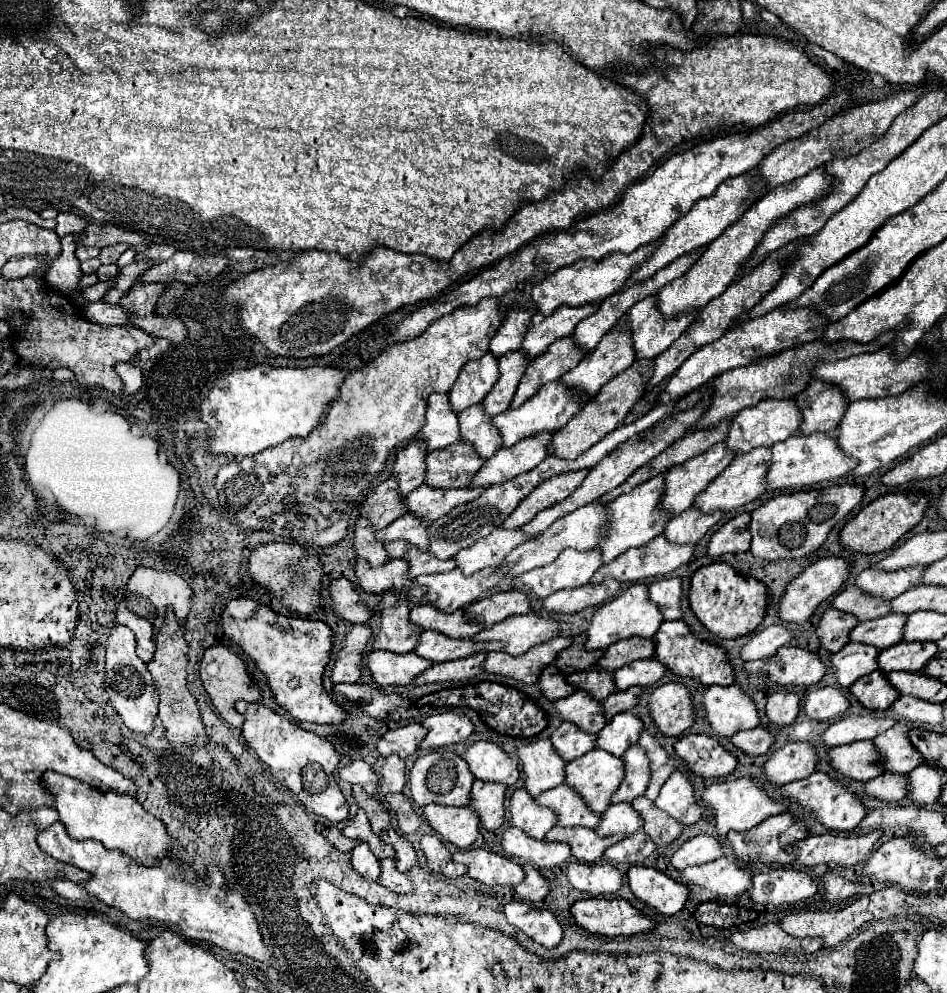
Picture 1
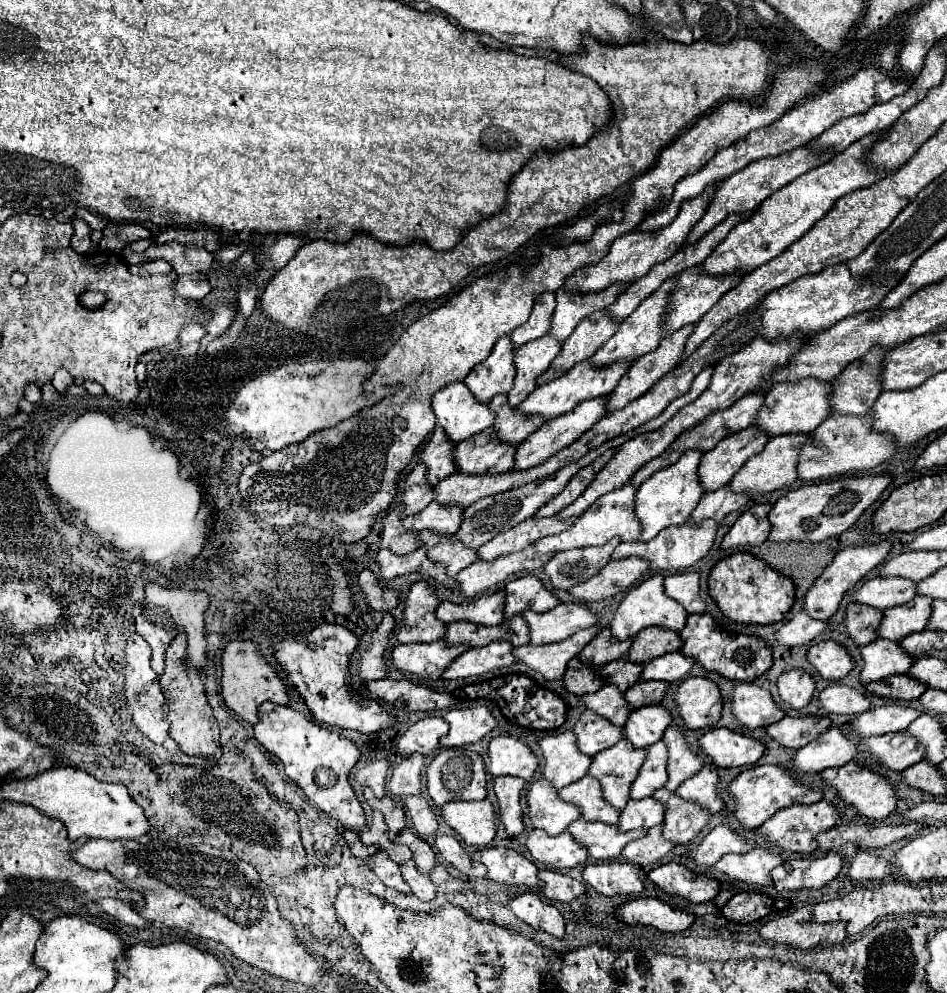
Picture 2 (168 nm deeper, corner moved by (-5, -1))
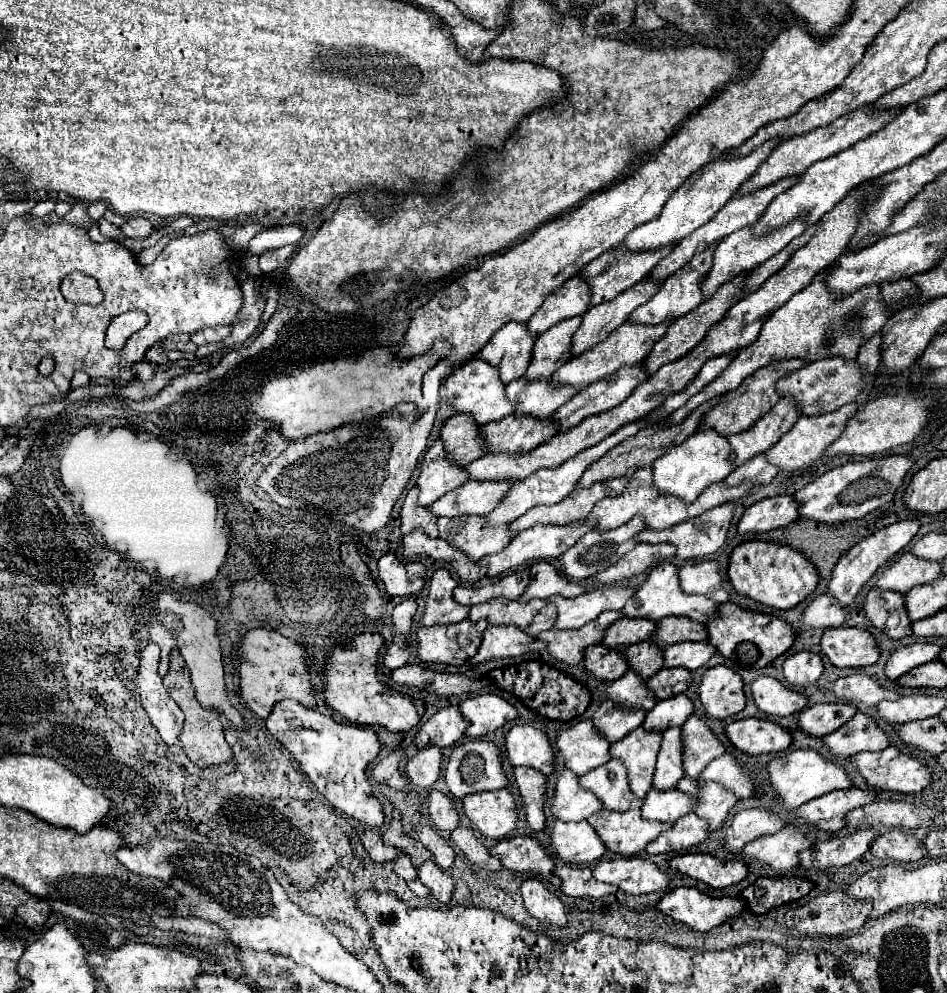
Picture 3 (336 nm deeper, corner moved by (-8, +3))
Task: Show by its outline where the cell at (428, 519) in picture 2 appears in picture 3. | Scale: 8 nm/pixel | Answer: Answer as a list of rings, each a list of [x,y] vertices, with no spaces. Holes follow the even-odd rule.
[[[465,481],[449,495],[437,499],[429,509],[437,517],[459,517],[459,515],[487,515],[503,501],[503,495],[513,487],[515,481]]]

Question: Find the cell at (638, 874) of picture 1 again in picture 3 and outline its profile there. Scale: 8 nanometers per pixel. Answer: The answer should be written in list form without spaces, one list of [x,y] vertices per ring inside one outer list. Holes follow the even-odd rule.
[[[687,853],[671,859],[671,869],[681,871],[713,889],[723,889],[727,885],[739,883],[747,877],[747,865],[739,859],[721,861],[705,853]]]

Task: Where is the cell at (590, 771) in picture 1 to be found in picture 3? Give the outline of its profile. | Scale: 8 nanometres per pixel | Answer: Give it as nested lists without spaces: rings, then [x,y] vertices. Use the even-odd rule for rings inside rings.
[[[637,727],[627,737],[611,745],[611,755],[621,759],[629,773],[629,785],[635,797],[643,799],[653,787],[653,765],[657,761],[657,749],[661,747],[663,731]]]

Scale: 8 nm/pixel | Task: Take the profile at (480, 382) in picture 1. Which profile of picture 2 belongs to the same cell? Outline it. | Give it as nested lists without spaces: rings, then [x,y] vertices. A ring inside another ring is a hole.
[[[502,337],[494,345],[490,357],[478,363],[464,379],[466,387],[480,403],[488,403],[494,395],[508,393],[512,381],[514,381],[514,359],[510,337]]]

